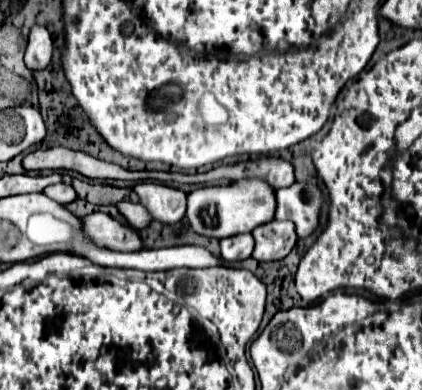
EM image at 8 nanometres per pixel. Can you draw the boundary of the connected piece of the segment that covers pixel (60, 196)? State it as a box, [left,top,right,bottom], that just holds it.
[44,184,76,204]

